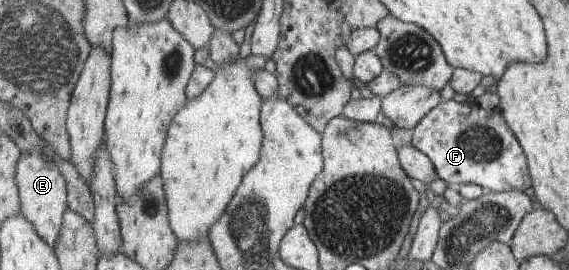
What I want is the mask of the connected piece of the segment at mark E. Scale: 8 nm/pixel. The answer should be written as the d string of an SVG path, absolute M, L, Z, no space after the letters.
M40 153L22 154L17 168L17 183L21 197L21 215L25 216L29 223L37 228L42 239L48 241L50 247L55 249L61 238L68 211L68 187L58 164L52 163Z

